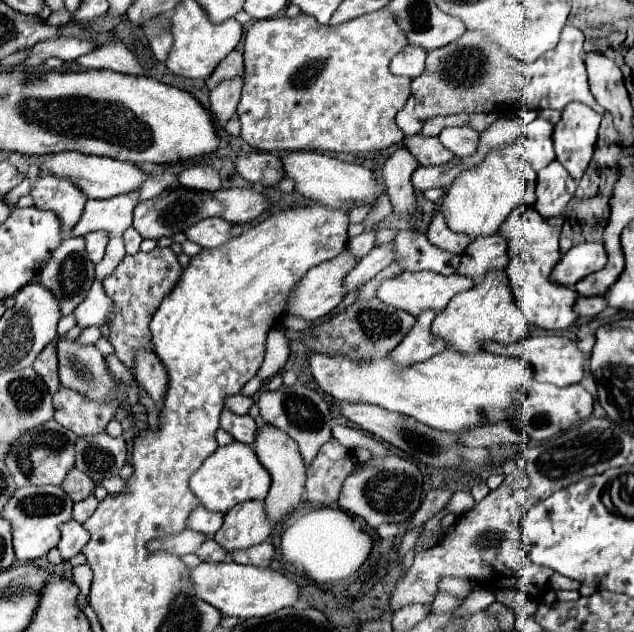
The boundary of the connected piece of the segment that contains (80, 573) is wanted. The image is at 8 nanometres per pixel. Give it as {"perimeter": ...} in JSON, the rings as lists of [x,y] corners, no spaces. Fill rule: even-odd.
{"perimeter":[[[78,565],[74,567],[74,583],[80,587],[80,607],[84,605],[86,597],[88,597],[88,591],[90,591],[90,583],[92,583],[92,569],[88,565]]]}

